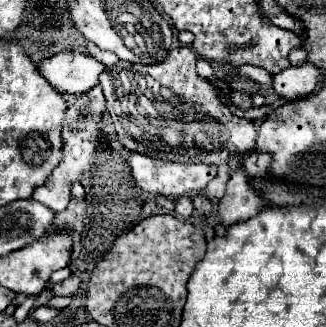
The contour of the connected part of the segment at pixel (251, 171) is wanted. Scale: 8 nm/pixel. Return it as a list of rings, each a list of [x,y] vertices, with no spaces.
[[[250,152],[250,154],[244,156],[242,164],[244,164],[248,176],[252,180],[256,180],[256,184],[258,184],[258,180],[266,180],[266,166],[270,164],[270,156],[268,154],[254,154],[254,152]]]

